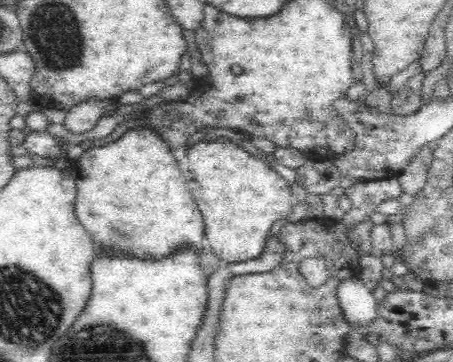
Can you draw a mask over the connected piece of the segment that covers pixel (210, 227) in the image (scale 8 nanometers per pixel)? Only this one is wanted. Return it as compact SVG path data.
M209 138L197 145L179 146L172 149L172 155L201 209L205 239L210 242L215 255L224 263L241 263L261 257L268 245L273 223L288 217L293 205L297 205L298 199L293 195L290 184L267 163L228 139Z

